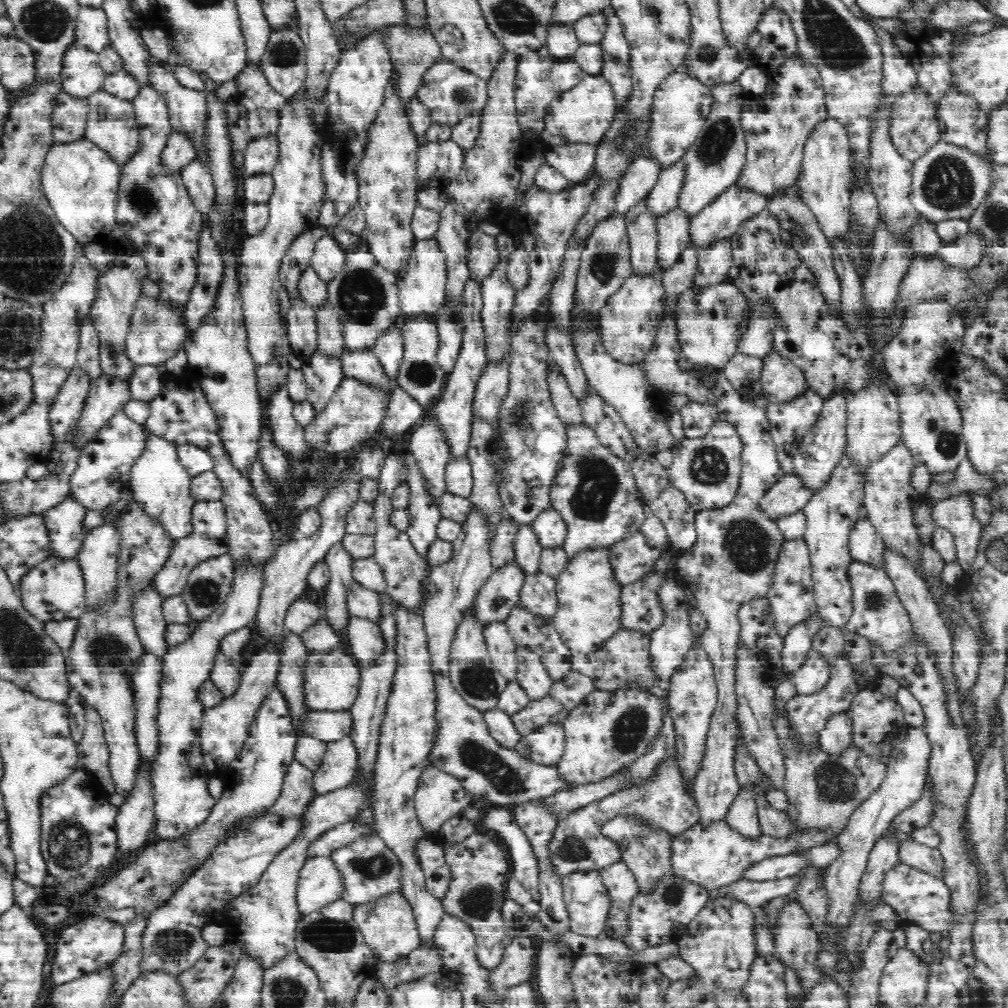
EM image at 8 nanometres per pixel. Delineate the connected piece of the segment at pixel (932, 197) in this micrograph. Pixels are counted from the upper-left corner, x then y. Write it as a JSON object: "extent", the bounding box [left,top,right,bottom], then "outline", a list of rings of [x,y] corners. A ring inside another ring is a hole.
{"extent":[910,140,992,223],"outline":[[[942,140],[913,162],[910,202],[916,210],[934,223],[942,220],[969,220],[992,188],[990,166],[981,156]]]}

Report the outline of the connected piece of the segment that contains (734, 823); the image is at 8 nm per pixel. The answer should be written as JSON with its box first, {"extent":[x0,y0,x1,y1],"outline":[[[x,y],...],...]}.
{"extent":[725,784,763,838],"outline":[[[748,784],[741,788],[725,821],[744,838],[758,838],[763,832],[759,824],[758,805],[755,796],[761,791],[759,784]]]}

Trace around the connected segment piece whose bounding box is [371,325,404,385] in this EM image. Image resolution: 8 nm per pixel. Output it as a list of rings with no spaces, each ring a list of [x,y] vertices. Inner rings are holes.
[[[393,325],[376,340],[371,348],[394,385],[398,383],[400,362],[404,356],[402,336],[403,329],[400,330],[398,326]]]

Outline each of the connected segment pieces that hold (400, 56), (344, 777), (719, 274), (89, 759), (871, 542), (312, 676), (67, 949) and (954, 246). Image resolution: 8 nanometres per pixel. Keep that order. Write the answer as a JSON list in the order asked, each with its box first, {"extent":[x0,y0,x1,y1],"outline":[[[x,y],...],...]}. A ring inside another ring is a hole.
[{"extent":[385,24,443,106],"outline":[[[402,24],[385,29],[386,44],[390,47],[391,57],[394,58],[395,74],[392,80],[395,80],[397,84],[395,88],[397,88],[401,102],[408,106],[408,102],[415,98],[428,68],[432,68],[437,61],[443,60],[442,50],[427,26],[423,29],[411,29]]]},{"extent":[313,736,359,798],"outline":[[[349,736],[328,742],[326,746],[321,766],[313,772],[313,794],[317,798],[352,784],[359,767],[358,753]]]},{"extent":[696,240,733,286],"outline":[[[719,240],[697,254],[696,286],[714,286],[728,278],[733,264],[732,247],[729,240]]]},{"extent":[68,689,115,793],"outline":[[[72,689],[70,692],[70,696],[68,698],[68,703],[73,703],[74,701],[81,701],[84,702],[84,710],[85,710],[85,728],[84,728],[84,734],[83,739],[80,740],[80,742],[77,744],[77,768],[83,769],[84,771],[88,773],[92,773],[92,775],[96,776],[96,779],[98,779],[98,782],[102,784],[102,786],[107,789],[109,793],[115,792],[115,786],[114,781],[112,780],[112,775],[109,769],[109,756],[110,751],[107,745],[107,740],[105,739],[105,732],[101,723],[101,716],[96,712],[96,709],[90,708],[87,704],[85,704],[84,698],[76,692],[76,690]]]},{"extent":[849,518,885,568],"outline":[[[859,518],[860,524],[854,527],[849,535],[849,554],[854,561],[884,568],[885,547],[882,539],[878,537],[874,525],[869,519]]]},{"extent":[302,646,361,711],"outline":[[[337,646],[326,652],[310,653],[302,679],[302,702],[310,711],[349,711],[359,693],[361,670],[353,656]]]},{"extent":[50,916,124,985],"outline":[[[90,916],[58,930],[58,942],[50,978],[56,985],[66,984],[98,970],[106,970],[123,954],[124,926],[100,916]]]},{"extent":[931,232,981,270],"outline":[[[968,232],[955,241],[943,243],[936,252],[933,252],[931,257],[941,260],[948,267],[970,270],[980,262],[981,250],[981,235]]]}]

